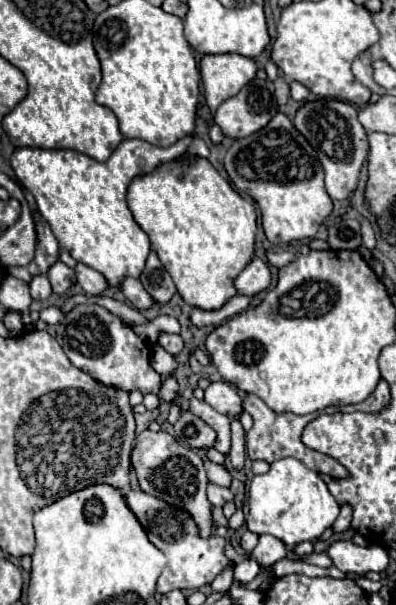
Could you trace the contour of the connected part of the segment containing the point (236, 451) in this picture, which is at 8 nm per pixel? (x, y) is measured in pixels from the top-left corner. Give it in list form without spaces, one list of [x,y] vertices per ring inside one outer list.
[[[231,421],[231,431],[233,431],[233,445],[231,445],[231,463],[237,469],[243,469],[243,459],[245,459],[245,443],[243,443],[243,429],[239,421]]]

